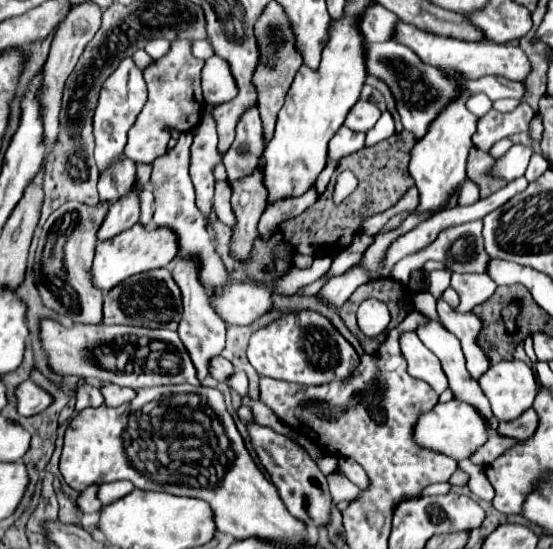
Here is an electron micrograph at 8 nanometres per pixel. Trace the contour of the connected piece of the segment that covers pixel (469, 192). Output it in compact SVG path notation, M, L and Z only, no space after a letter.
M463 184L459 194L459 206L475 204L479 200L479 186L477 184Z

